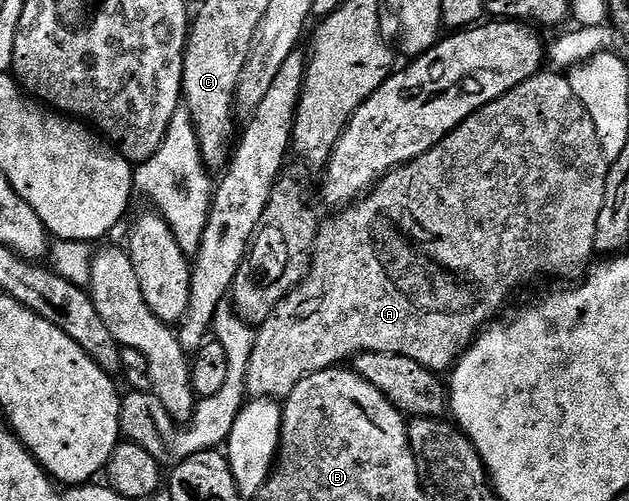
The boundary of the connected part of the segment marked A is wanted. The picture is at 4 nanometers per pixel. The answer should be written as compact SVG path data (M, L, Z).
M540 70L538 75L529 77L489 105L477 109L468 119L461 121L457 129L450 131L436 147L429 149L412 163L396 167L383 176L366 195L344 206L335 213L340 215L333 216L328 223L324 222L319 227L308 275L276 305L269 318L258 324L253 353L247 366L246 390L252 396L282 400L290 395L291 390L306 375L342 364L361 351L380 351L413 357L413 361L425 365L433 372L446 372L455 366L459 356L471 346L480 328L490 324L500 314L498 311L510 301L514 291L521 290L538 275L571 275L590 261L591 255L596 254L597 216L601 214L601 204L605 201L609 161L605 153L601 153L601 141L597 141L593 117L589 117L589 109L581 105L577 93L573 93L570 78L566 74L547 70Z

